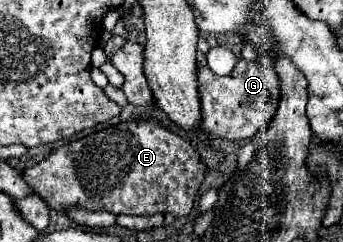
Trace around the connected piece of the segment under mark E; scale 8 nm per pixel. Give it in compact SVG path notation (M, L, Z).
M131 120L63 144L39 164L27 168L23 172L23 178L47 202L47 206L57 212L67 212L71 206L77 206L81 210L105 210L115 216L173 214L175 218L183 218L189 216L195 206L199 186L205 178L205 166L199 152L187 140L165 130L155 120Z

